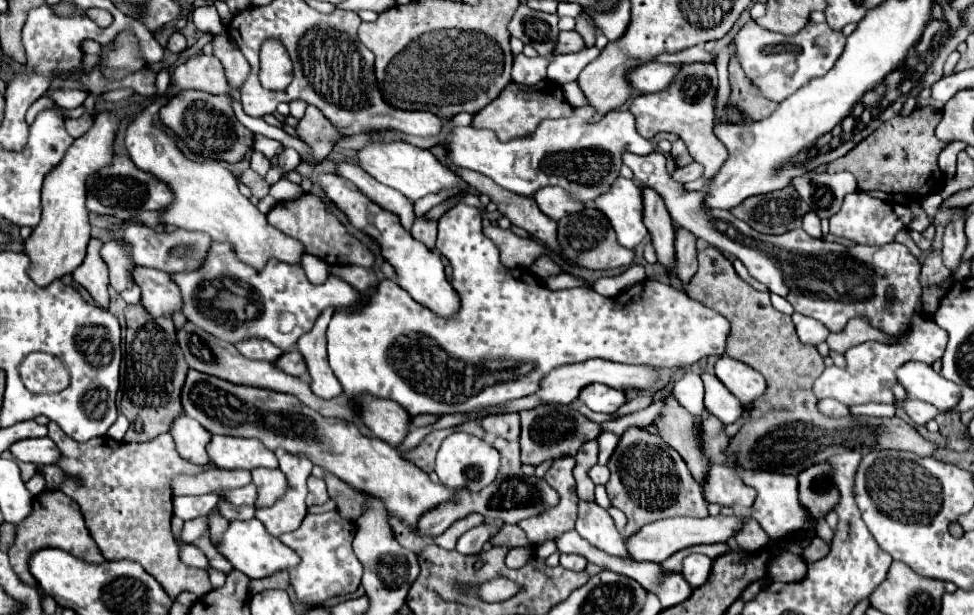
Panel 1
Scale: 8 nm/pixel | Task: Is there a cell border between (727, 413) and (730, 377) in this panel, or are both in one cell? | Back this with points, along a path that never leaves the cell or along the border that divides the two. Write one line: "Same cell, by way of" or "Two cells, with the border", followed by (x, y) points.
Two cells, with the border (714, 374), (714, 377), (717, 377), (718, 381), (721, 381), (721, 384), (734, 397), (737, 397), (738, 401), (745, 407)

